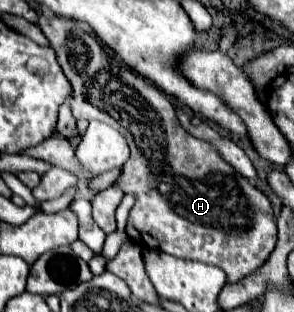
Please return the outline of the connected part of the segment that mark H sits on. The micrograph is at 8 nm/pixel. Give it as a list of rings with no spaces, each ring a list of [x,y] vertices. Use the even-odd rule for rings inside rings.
[[[39,17],[39,27],[49,39],[57,53],[59,65],[73,85],[71,109],[75,119],[97,119],[115,127],[129,143],[131,157],[123,167],[123,175],[117,185],[125,193],[135,193],[137,201],[129,211],[127,235],[141,247],[169,253],[181,259],[195,259],[209,265],[217,265],[227,273],[227,281],[235,283],[265,263],[277,243],[277,221],[269,197],[255,189],[245,177],[237,175],[235,169],[219,155],[219,151],[201,139],[191,137],[177,121],[173,105],[167,95],[161,93],[153,83],[135,73],[125,63],[111,61],[103,53],[101,43],[95,35],[81,29],[73,19],[63,17]]]

